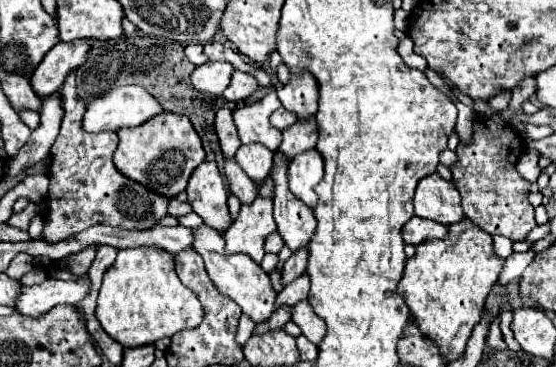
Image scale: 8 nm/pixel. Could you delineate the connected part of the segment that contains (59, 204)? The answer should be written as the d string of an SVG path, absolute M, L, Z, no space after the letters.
M71 73L59 89L63 105L63 121L57 141L51 147L50 186L46 195L47 217L43 219L43 241L59 243L93 225L111 225L117 229L153 229L159 219L167 217L171 197L159 195L145 185L121 175L111 155L117 147L115 131L89 133L83 129L85 101L75 93L75 73Z

